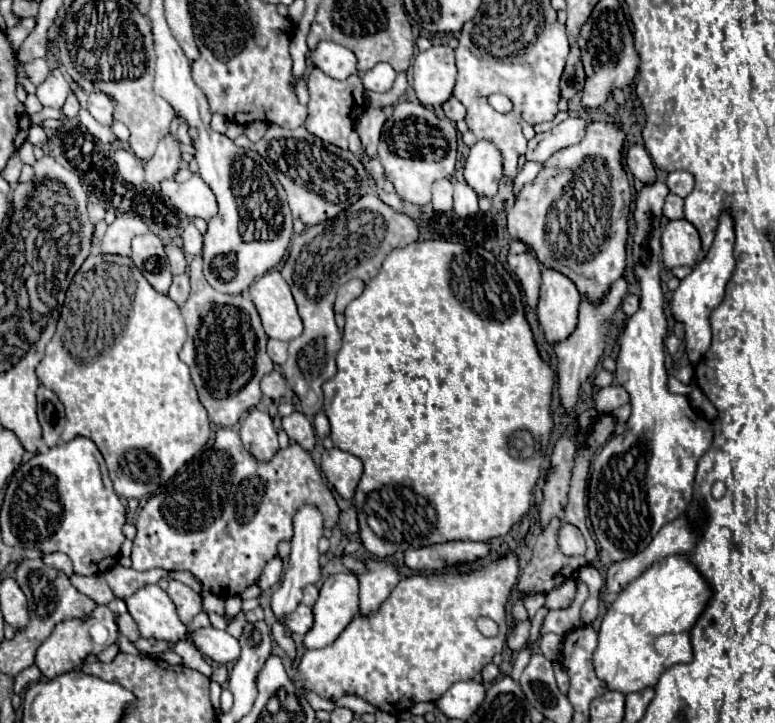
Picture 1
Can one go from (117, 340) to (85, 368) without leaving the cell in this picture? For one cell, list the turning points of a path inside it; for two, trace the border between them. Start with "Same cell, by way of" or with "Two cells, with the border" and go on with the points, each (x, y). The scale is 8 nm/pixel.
Same cell, by way of (110, 353)

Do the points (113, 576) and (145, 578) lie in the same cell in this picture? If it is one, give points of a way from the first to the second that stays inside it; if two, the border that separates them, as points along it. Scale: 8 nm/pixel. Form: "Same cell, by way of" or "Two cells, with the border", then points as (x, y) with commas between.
Same cell, by way of (129, 574)

